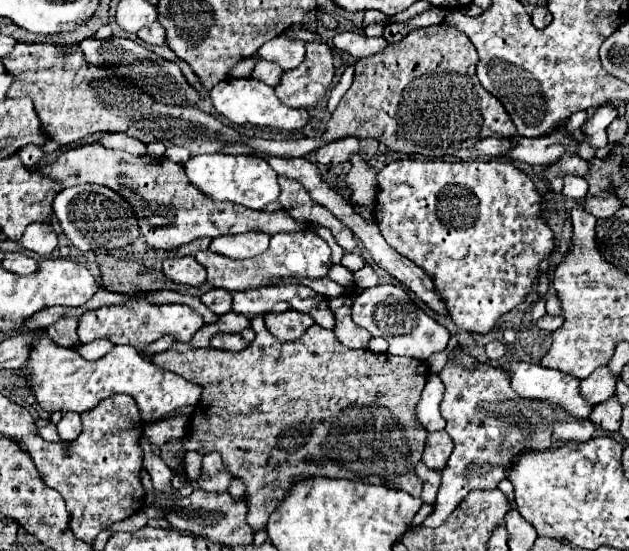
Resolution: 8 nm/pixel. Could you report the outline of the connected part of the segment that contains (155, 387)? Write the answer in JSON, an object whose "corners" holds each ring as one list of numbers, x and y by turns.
{"corners":[[39,334,39,338,35,340,35,348,29,356,27,378,33,384,31,388,37,402,49,412,73,410,81,414,97,406,103,398,123,392,135,398,141,410,141,418,145,422,157,422,171,412,181,410,183,406,195,406,201,398,199,386,181,378,175,372,167,372,155,366,149,358,143,358,141,352,137,352,133,346,115,346,107,356,99,358,97,362,89,362,81,358,75,350,53,344,47,334]]}

